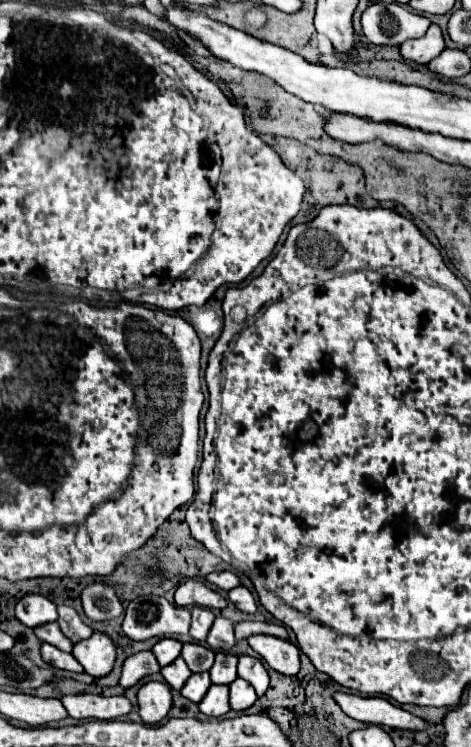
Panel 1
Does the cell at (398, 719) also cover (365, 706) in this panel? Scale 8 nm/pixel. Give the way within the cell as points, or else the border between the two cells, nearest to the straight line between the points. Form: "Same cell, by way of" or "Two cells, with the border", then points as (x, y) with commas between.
Same cell, by way of (382, 707)

